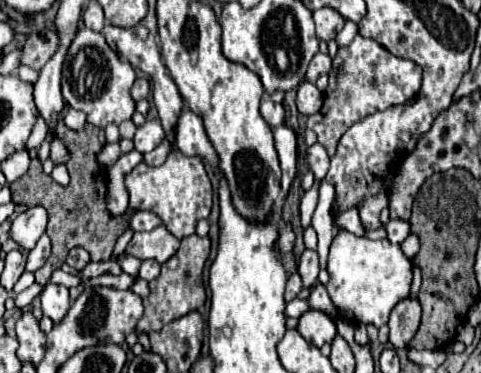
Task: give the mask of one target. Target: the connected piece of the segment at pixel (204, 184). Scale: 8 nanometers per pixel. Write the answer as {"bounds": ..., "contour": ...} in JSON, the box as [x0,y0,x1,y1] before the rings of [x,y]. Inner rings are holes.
{"bounds":[126,149,212,239],"contour":[[[178,149],[170,153],[164,165],[150,167],[144,161],[138,163],[126,177],[126,189],[130,193],[130,209],[146,209],[156,213],[166,229],[182,239],[194,233],[200,219],[208,219],[212,209],[212,183],[206,175],[204,163],[200,157],[186,157]]]}

